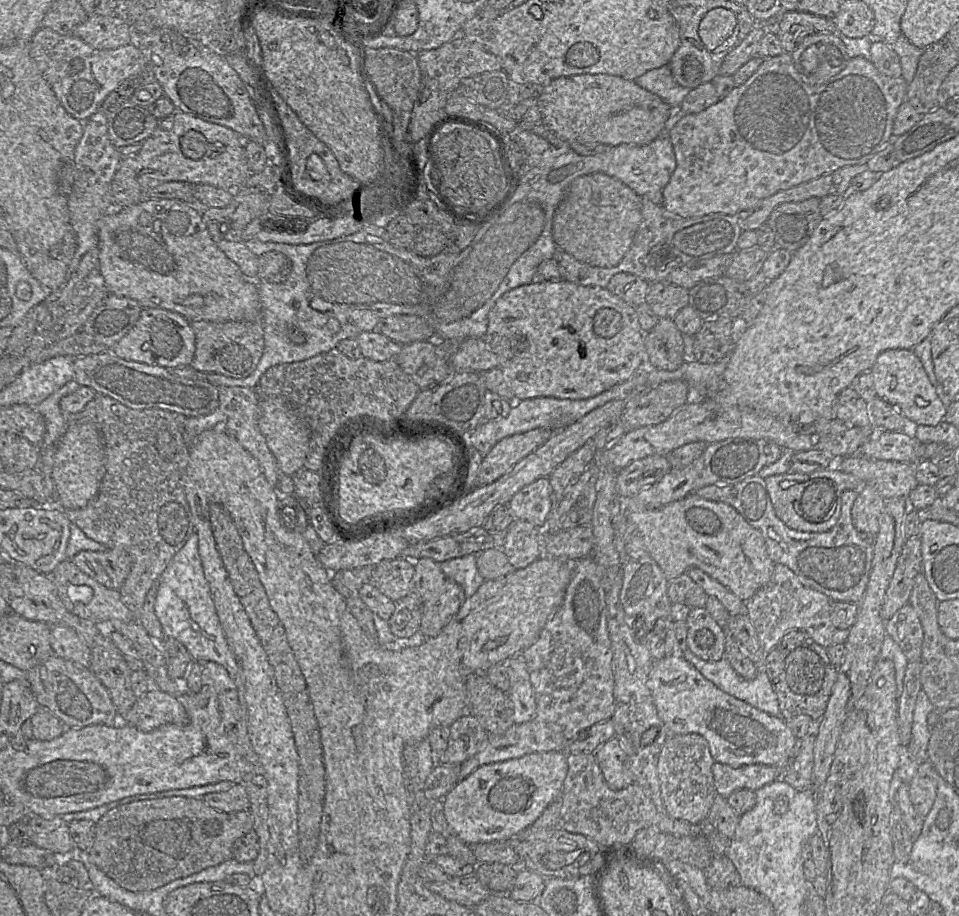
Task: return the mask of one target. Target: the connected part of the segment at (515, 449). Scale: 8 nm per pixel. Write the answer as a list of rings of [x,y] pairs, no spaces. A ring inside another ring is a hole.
[[[537,428],[500,440],[482,459],[476,477],[476,487],[493,483],[516,463],[542,445],[553,431]]]

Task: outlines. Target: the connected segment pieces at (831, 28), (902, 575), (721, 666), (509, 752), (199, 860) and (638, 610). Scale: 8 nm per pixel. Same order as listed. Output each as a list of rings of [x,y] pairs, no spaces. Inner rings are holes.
[[[785,12],[779,17],[777,37],[784,52],[793,52],[797,46],[797,39],[811,33],[837,33],[837,28],[832,18],[807,12]]]
[[[918,537],[906,539],[896,569],[885,593],[880,611],[886,622],[905,604],[909,603],[915,577],[923,572],[921,540]]]
[[[689,649],[679,651],[707,680],[724,692],[773,716],[780,716],[777,695],[763,668],[759,668],[753,679],[740,676],[724,656],[718,661],[706,661],[694,655]]]
[[[591,556],[573,562],[573,575],[561,606],[548,620],[537,641],[519,655],[526,664],[534,690],[535,715],[528,722],[512,725],[502,734],[490,735],[488,742],[480,751],[460,764],[458,781],[465,779],[482,765],[519,758],[534,752],[565,751],[579,733],[612,718],[615,711],[614,676],[612,647],[607,627],[607,607],[598,567]]]
[[[171,796],[156,799],[136,800],[127,804],[117,806],[110,809],[105,815],[103,815],[96,824],[96,836],[95,840],[90,847],[88,853],[91,862],[93,862],[101,871],[103,871],[109,878],[114,880],[120,887],[132,891],[143,892],[155,890],[165,884],[180,878],[185,878],[192,874],[198,873],[208,867],[216,866],[226,860],[233,858],[232,847],[234,842],[240,837],[247,834],[253,829],[253,815],[250,810],[236,811],[236,812],[224,812],[216,810],[209,806],[201,798],[183,797],[183,796]]]
[[[650,557],[640,558],[638,560],[628,559],[623,566],[623,583],[620,591],[620,603],[631,624],[634,624],[635,618],[643,619],[645,623],[644,630],[649,633],[659,618],[670,618],[671,602],[667,594],[668,579]]]

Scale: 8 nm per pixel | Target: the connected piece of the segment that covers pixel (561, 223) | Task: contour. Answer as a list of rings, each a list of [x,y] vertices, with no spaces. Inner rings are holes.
[[[603,173],[576,178],[553,219],[553,239],[576,260],[595,267],[613,267],[629,251],[642,220],[641,197],[620,180]]]

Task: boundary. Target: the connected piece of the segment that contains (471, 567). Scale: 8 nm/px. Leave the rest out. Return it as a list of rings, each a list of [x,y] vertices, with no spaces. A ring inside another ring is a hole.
[[[475,553],[446,560],[439,565],[447,577],[463,588],[466,598],[475,594],[485,581],[478,571]]]

